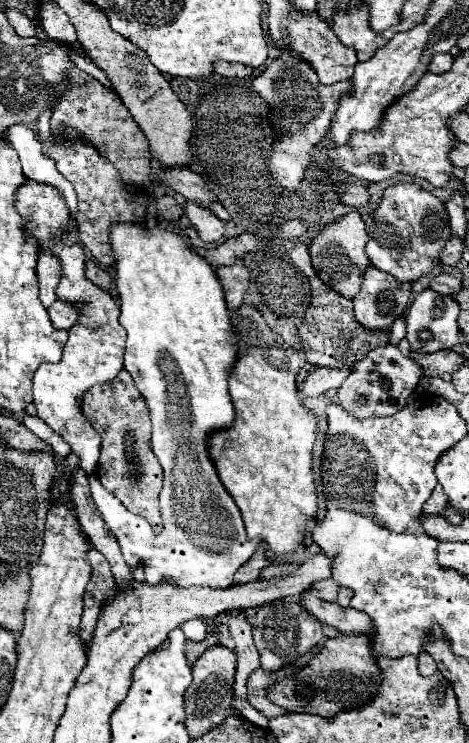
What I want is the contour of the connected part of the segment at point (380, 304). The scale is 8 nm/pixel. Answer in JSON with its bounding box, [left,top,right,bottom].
[354,265,410,329]

